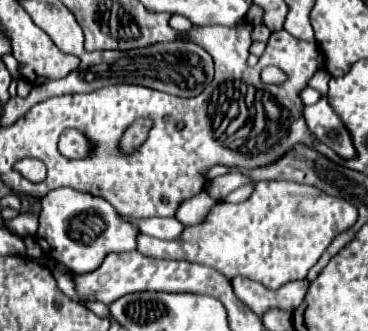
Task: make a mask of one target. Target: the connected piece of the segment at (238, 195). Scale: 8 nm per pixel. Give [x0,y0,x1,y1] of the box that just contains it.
[226,186,254,204]

